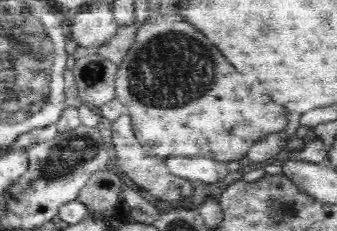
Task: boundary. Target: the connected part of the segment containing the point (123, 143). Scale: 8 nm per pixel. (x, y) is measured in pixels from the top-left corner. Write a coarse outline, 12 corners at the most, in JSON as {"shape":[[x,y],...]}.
{"shape":[[129,113],[111,130],[120,171],[171,203],[191,197],[188,179],[144,153]]}

